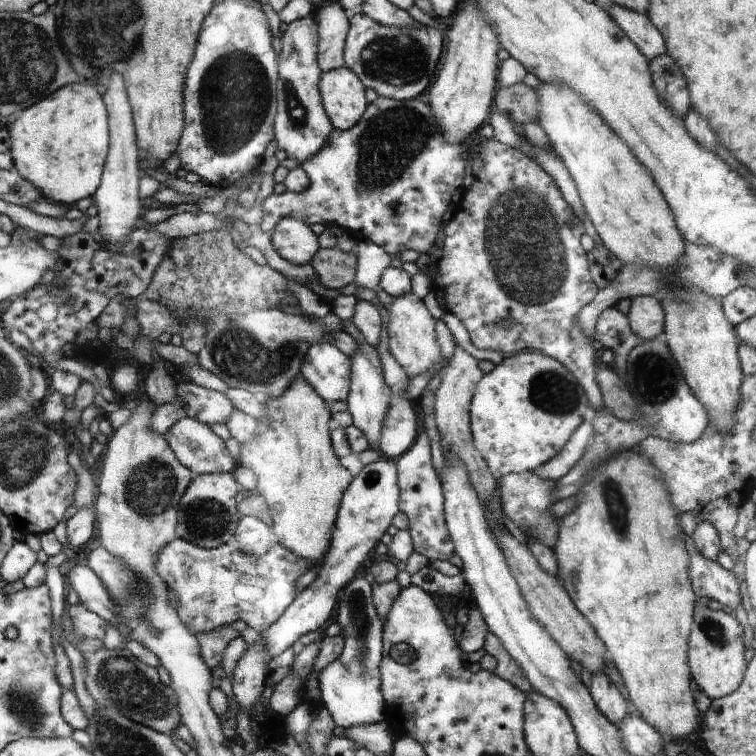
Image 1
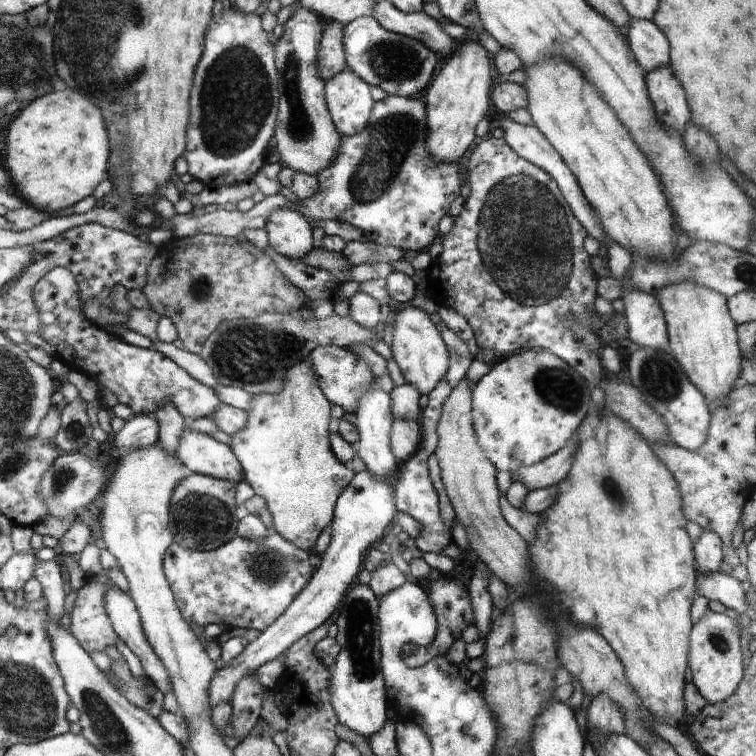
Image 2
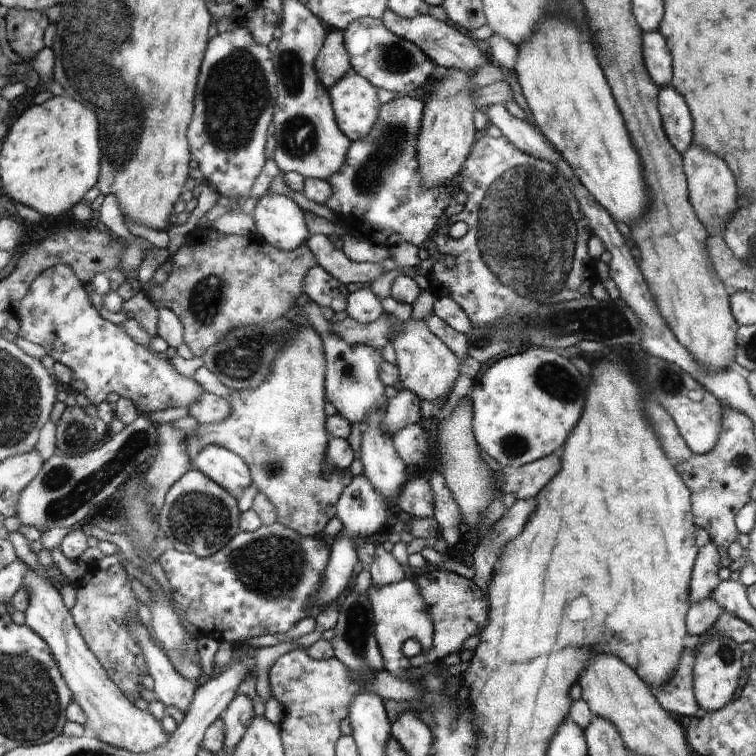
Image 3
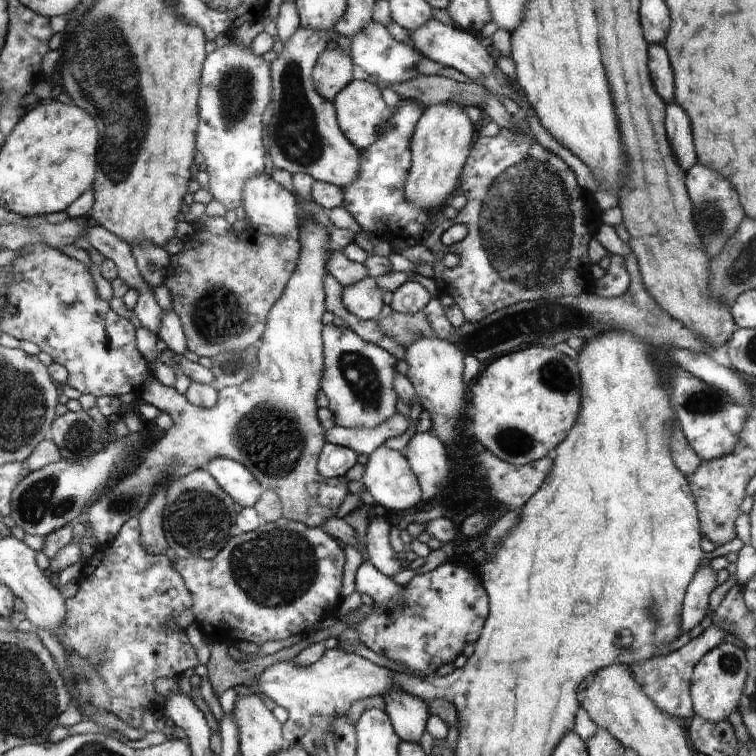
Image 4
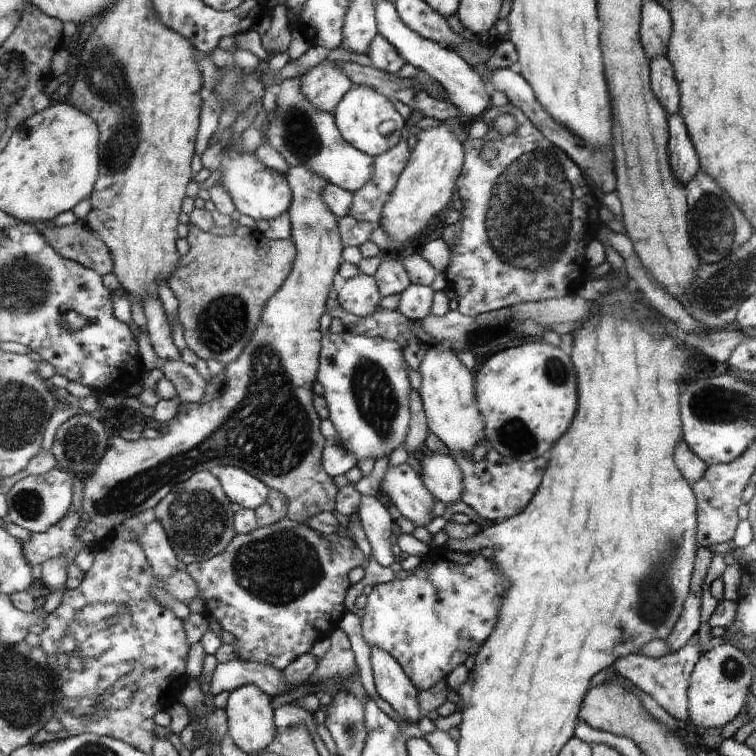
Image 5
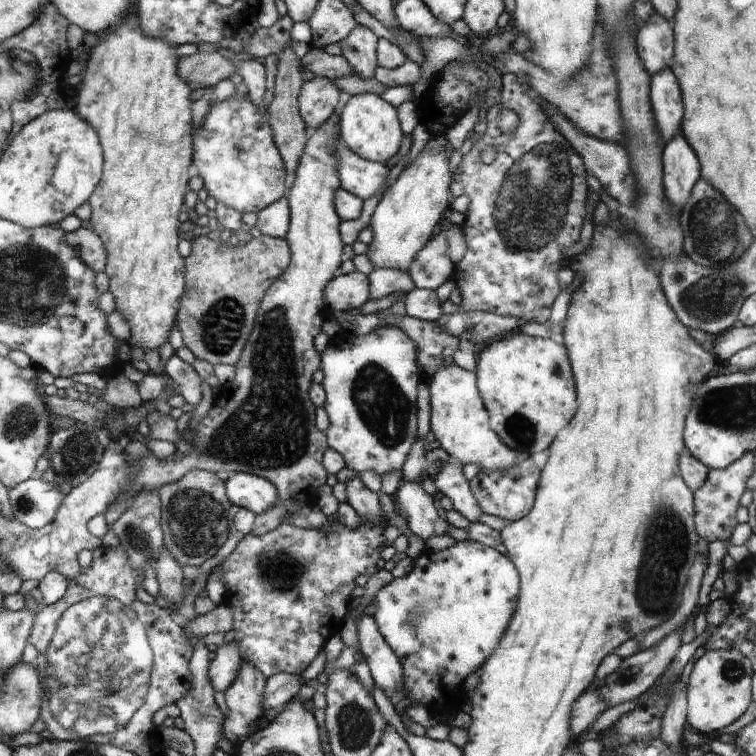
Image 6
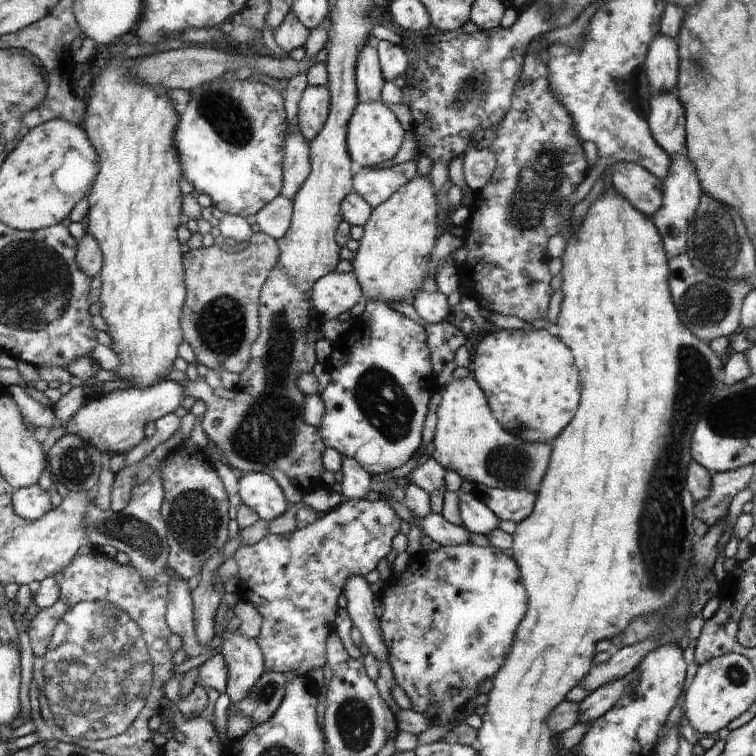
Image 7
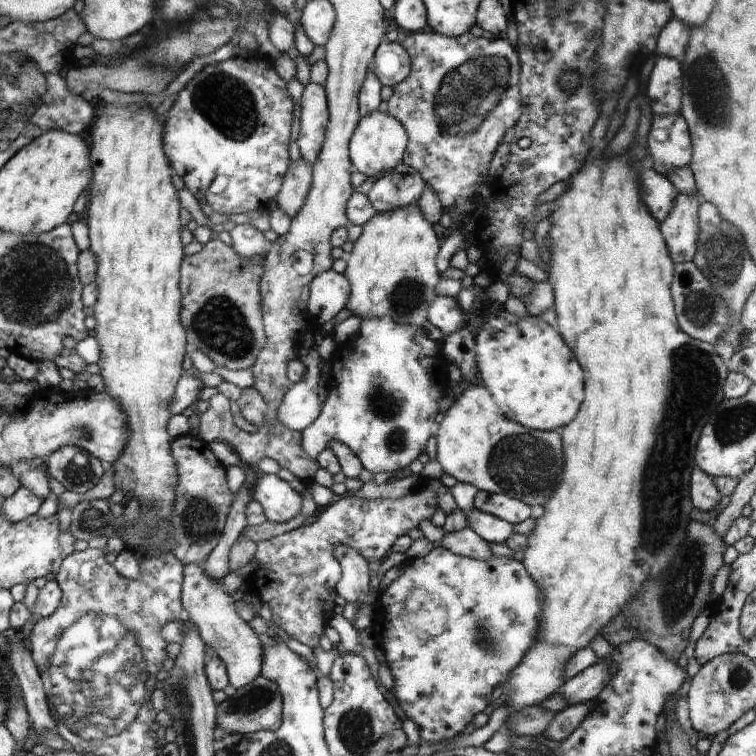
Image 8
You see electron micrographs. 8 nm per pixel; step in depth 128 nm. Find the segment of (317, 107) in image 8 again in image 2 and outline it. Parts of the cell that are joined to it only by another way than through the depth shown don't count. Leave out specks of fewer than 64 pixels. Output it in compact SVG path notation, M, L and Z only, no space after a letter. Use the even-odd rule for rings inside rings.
M326 21L323 24L319 67L321 78L327 81L348 68L348 58L345 55L345 24L338 21Z

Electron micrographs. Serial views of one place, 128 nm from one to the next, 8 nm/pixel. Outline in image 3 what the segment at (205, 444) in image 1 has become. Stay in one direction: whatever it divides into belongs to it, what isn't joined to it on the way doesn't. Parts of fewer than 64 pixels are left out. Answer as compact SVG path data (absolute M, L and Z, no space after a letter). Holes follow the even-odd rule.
M207 446L192 461L198 470L225 487L234 498L253 484L252 472L245 459L224 447Z

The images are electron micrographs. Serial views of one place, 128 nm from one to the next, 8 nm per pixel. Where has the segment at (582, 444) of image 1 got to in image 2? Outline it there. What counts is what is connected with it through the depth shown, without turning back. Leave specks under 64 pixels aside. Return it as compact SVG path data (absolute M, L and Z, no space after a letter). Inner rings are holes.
M576 436L573 440L570 438L570 442L567 442L564 448L551 454L546 460L518 469L516 473L512 474L512 480L521 481L530 491L556 486L569 473L577 449Z

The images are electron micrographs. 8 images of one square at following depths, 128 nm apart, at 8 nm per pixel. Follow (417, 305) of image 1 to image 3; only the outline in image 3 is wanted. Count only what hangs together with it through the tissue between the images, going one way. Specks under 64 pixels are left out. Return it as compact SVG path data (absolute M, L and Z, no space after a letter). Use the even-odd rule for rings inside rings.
M410 318L405 322L403 331L398 333L392 344L397 356L399 380L404 389L412 391L420 400L433 403L445 400L451 393L459 376L460 359L437 336L434 336L425 320Z

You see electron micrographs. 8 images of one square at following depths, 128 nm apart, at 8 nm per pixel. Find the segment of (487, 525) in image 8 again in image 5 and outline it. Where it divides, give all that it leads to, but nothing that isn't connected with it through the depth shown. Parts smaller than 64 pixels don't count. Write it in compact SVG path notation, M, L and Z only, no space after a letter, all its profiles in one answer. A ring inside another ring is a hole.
M427 451L425 459L420 461L422 467L422 483L426 484L430 494L445 504L460 502L462 486L462 470L448 454Z

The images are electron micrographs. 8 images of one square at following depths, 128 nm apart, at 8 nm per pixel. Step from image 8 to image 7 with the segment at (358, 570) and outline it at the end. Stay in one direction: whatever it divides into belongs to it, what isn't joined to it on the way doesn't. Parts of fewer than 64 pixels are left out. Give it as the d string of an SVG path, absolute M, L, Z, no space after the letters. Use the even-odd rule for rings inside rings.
M354 575L345 586L346 610L362 634L365 647L379 660L387 660L387 648L379 625L379 618L374 615L375 594L364 575Z

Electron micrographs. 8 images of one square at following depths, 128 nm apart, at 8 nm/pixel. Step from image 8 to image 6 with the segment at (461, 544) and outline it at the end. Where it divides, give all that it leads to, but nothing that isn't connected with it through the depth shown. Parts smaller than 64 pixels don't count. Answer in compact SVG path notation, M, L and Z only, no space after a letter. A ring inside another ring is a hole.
M403 479L394 495L396 506L406 512L407 526L416 536L426 541L431 536L446 535L448 521L442 522L434 501L424 490L421 484L408 482Z

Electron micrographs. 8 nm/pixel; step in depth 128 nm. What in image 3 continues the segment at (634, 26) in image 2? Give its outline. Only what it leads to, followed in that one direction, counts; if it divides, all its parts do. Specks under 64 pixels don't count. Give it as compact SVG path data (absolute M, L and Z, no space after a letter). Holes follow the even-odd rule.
M660 31L644 33L645 66L652 76L653 82L659 87L672 86L673 57L669 45Z

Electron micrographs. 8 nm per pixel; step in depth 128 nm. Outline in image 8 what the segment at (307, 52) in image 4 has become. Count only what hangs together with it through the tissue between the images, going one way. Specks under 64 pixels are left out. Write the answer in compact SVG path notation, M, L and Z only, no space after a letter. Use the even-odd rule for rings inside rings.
M404 162L376 179L366 196L375 212L383 213L418 203L424 190L425 179Z

